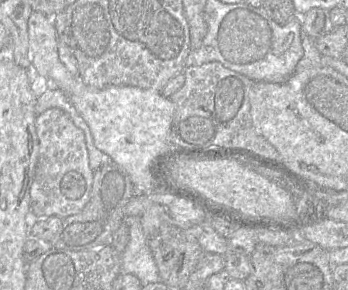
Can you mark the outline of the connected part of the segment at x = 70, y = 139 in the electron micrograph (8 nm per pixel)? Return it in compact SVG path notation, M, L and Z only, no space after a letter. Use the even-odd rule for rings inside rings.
M50 108L37 115L35 128L39 154L30 187L30 210L38 219L49 216L64 219L79 213L89 200L94 178L83 131L59 108Z

